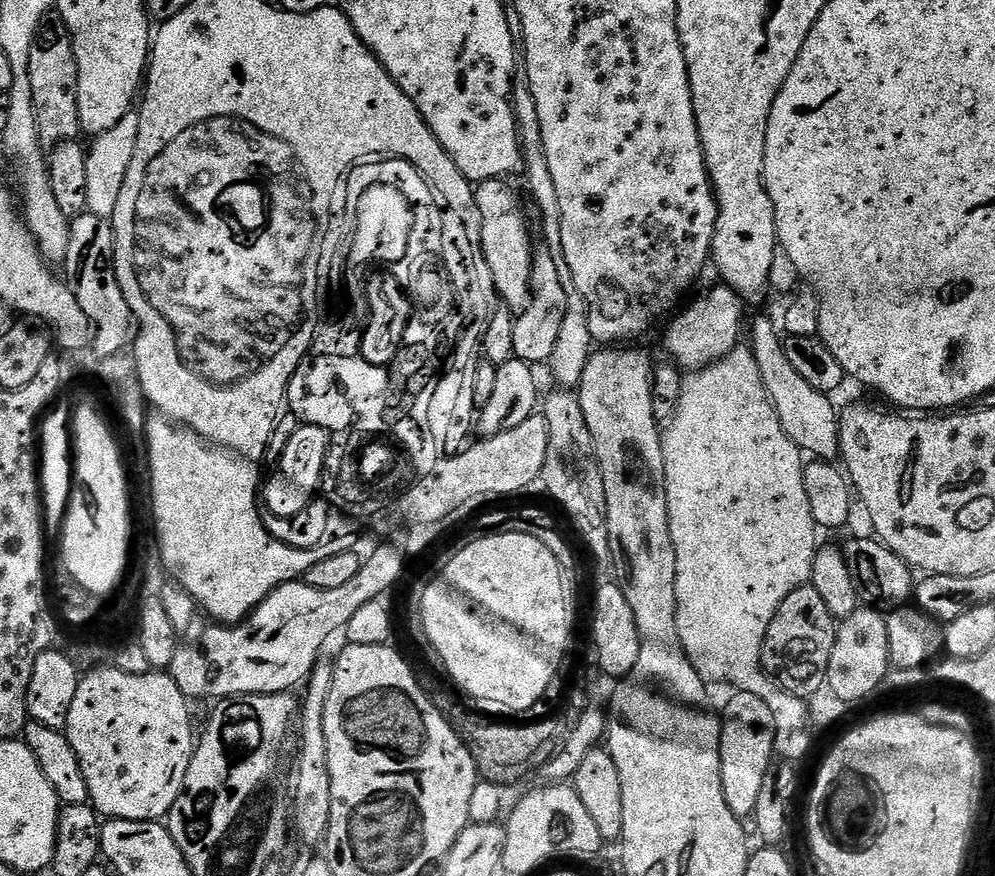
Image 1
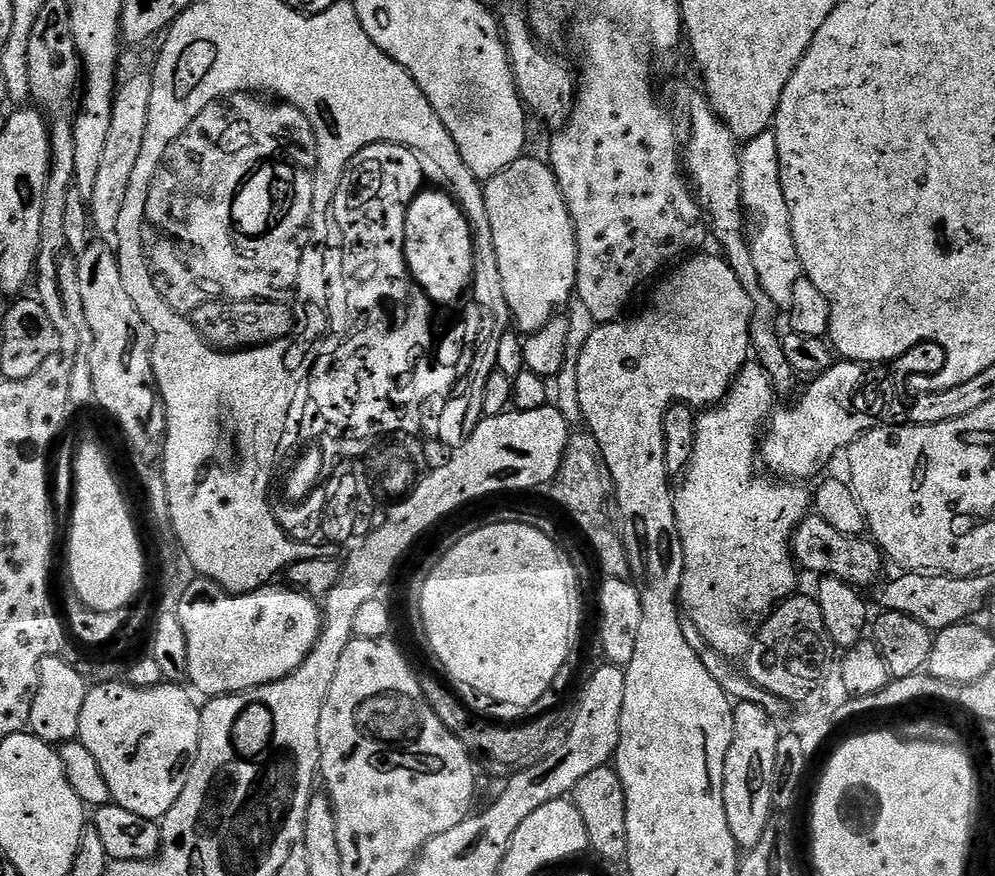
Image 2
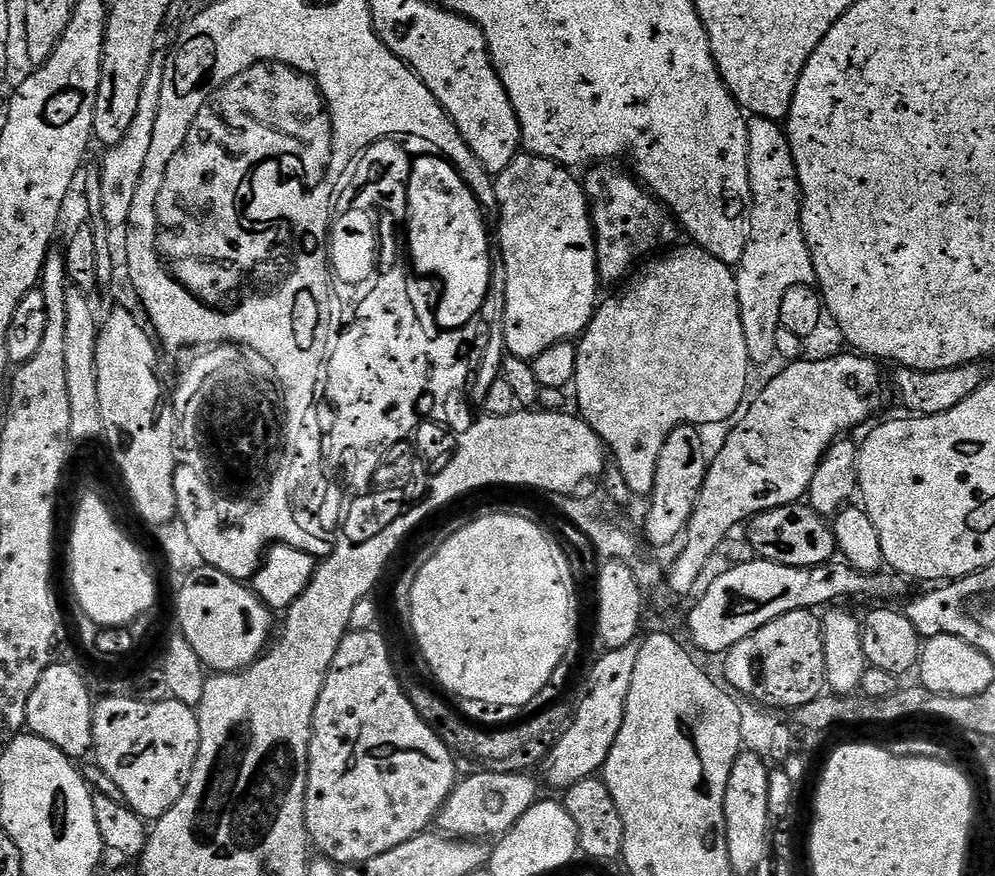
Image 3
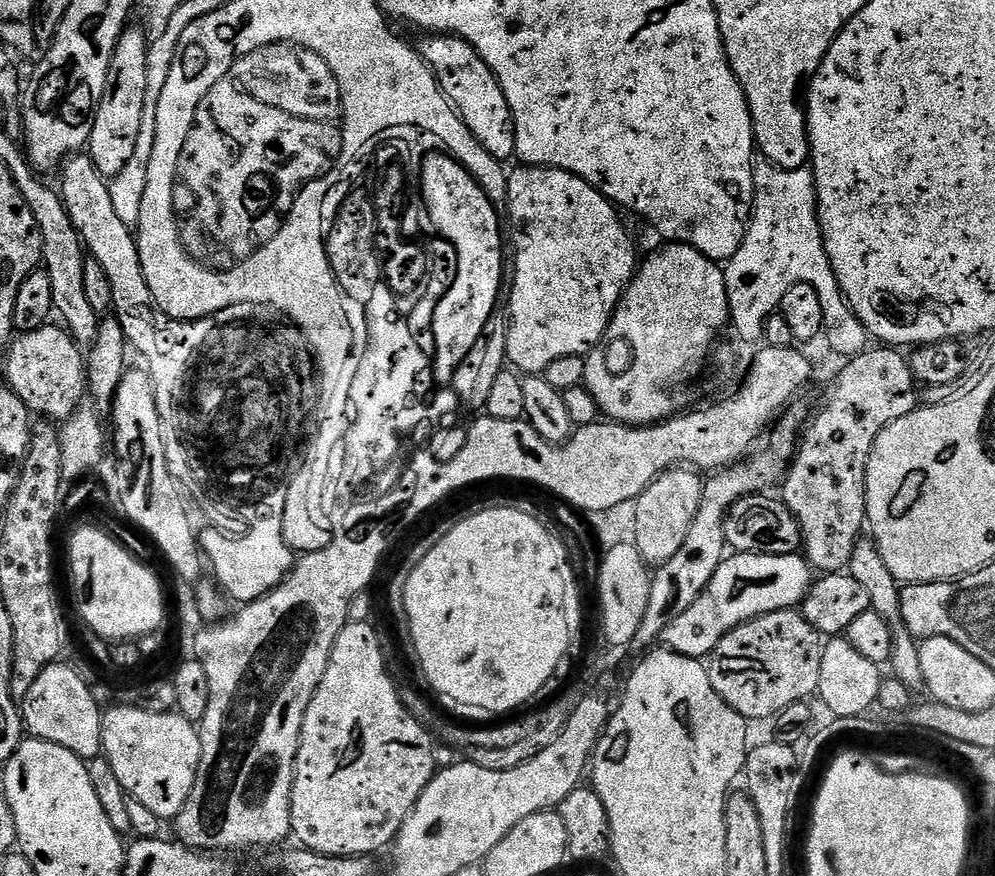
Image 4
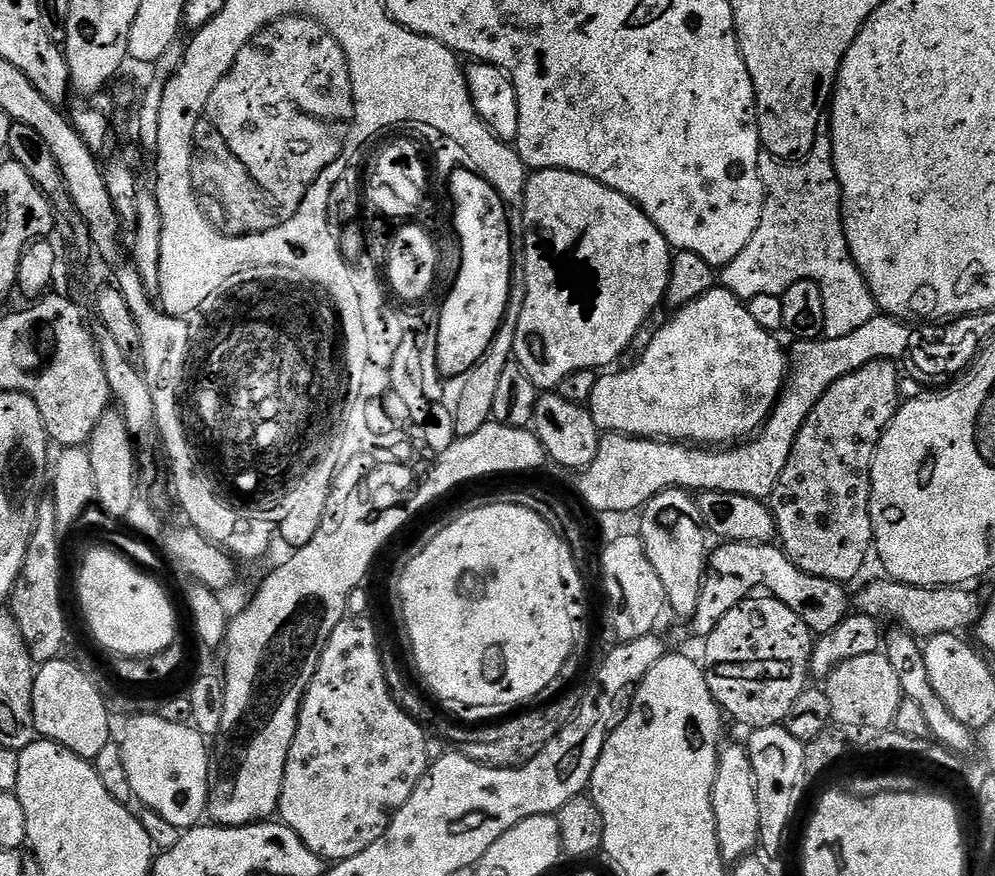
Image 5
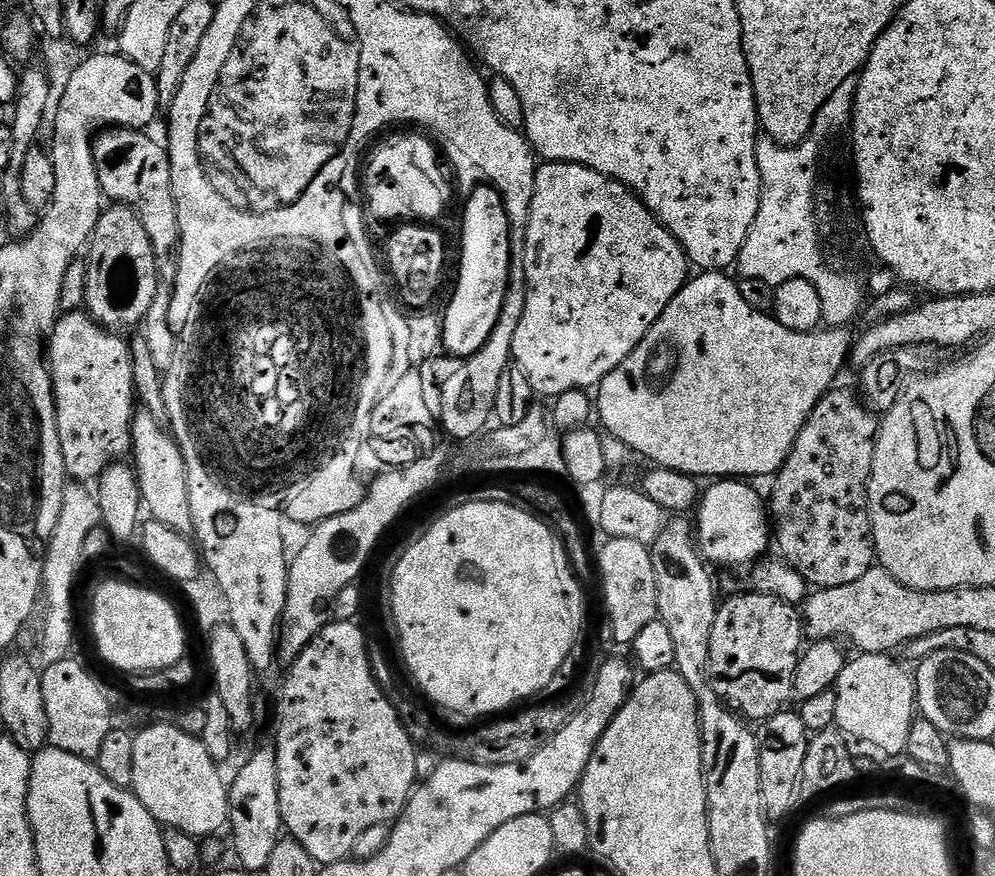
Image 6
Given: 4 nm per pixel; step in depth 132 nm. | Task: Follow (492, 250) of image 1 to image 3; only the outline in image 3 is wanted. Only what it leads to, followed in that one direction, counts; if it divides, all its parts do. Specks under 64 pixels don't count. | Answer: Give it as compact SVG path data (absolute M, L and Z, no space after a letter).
M518 154L495 177L496 189L498 190L498 206L500 214L498 223L500 223L500 252L499 259L503 260L506 266L506 294L502 301L504 309L504 319L502 327L504 330L504 346L508 356L516 356L519 359L531 362L538 354L550 350L556 344L572 342L587 330L588 324L592 321L592 315L596 313L598 299L596 295L602 289L602 281L598 274L596 265L596 232L592 228L592 210L588 206L588 195L584 192L584 185L579 179L575 180L573 173L565 168L563 164L557 164L555 160L547 160L541 156L531 154Z

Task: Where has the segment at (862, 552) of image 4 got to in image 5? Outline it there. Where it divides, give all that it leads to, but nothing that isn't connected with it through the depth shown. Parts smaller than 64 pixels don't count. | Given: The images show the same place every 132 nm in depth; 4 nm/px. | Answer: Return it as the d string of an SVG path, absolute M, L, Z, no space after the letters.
M893 627L893 632L883 637L882 652L887 656L890 666L894 666L894 674L898 674L898 682L903 699L918 702L918 707L922 709L922 714L926 717L926 723L930 726L930 737L932 740L949 748L950 751L961 754L968 754L968 751L975 749L978 744L977 737L973 729L958 722L950 710L946 710L946 702L938 698L934 692L934 686L930 686L930 674L926 672L926 658L921 641L910 632L905 632L903 628Z

